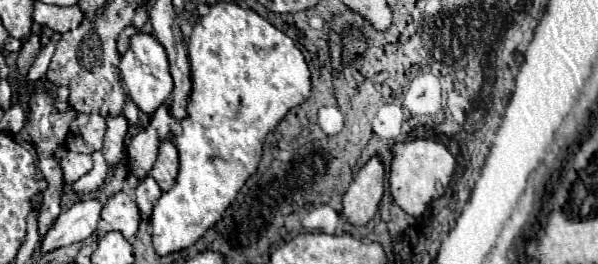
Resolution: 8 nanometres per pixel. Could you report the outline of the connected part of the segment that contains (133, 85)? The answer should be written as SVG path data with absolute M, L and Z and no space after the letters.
M134 33L130 37L130 47L122 55L122 61L120 61L120 77L126 85L132 101L146 115L152 115L164 103L164 99L172 93L172 87L174 87L172 77L170 77L170 69L168 69L166 49L162 47L162 43L154 35L148 35L148 33Z

